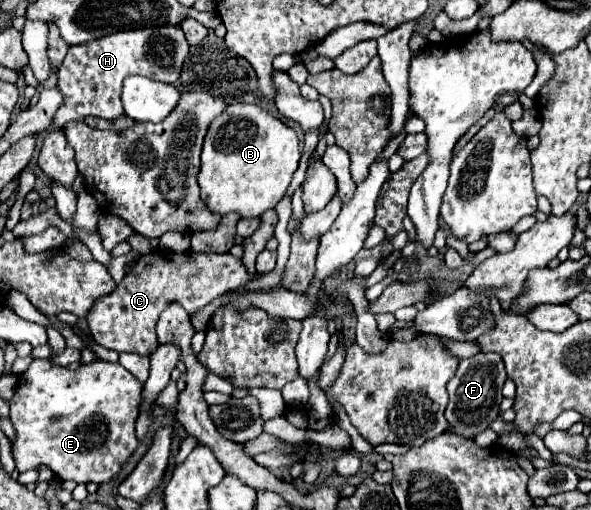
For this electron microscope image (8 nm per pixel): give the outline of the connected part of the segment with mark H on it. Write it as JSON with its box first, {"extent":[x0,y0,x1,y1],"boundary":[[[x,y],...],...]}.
{"extent":[54,26,188,128],"boundary":[[[180,26],[138,28],[98,38],[90,44],[70,46],[60,70],[58,88],[64,94],[64,104],[54,116],[56,128],[62,128],[70,120],[84,120],[84,116],[118,118],[122,116],[120,90],[122,80],[130,74],[142,74],[166,84],[174,84],[180,78],[184,58],[188,56],[188,42]]]}

